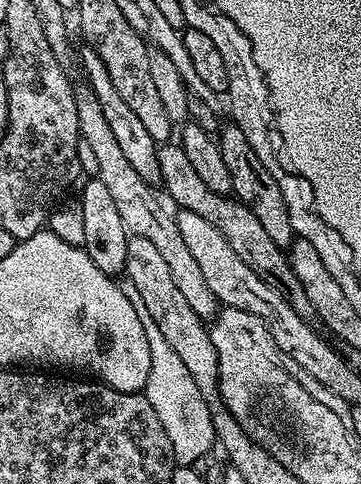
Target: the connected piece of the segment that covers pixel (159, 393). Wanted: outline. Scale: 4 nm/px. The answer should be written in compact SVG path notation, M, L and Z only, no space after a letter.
M145 318L143 328L147 344L151 348L151 372L147 376L143 391L145 399L149 401L151 408L155 408L155 416L159 416L167 432L167 440L171 440L174 463L178 466L200 463L200 458L215 446L209 439L209 433L213 431L213 417L209 405L203 400L199 388L195 388L195 380L191 380L191 372L187 372L187 364L183 364L183 360L179 360L179 355L175 353L175 348L167 344L155 320Z

